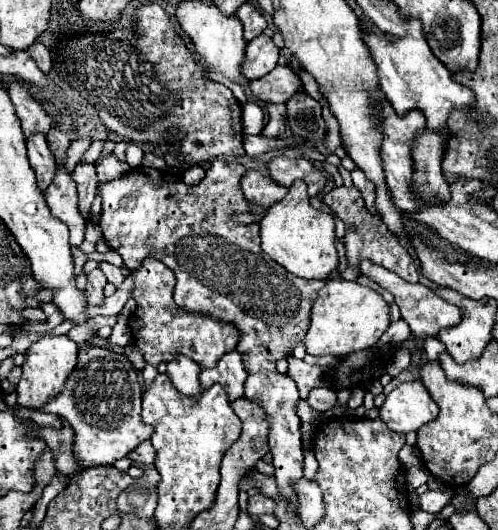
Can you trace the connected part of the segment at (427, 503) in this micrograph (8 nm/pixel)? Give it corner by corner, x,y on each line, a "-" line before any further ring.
426,491
424,495
420,495
420,509
428,513
438,513
448,503
450,503
448,491

